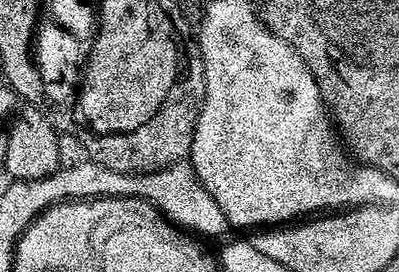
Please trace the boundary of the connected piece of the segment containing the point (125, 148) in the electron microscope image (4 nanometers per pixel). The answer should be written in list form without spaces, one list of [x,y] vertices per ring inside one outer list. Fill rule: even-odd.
[[[204,65],[200,70],[193,70],[193,74],[189,74],[189,82],[185,82],[185,86],[181,86],[181,90],[177,90],[177,94],[169,98],[165,114],[161,114],[161,118],[157,118],[153,126],[145,126],[145,130],[141,130],[141,134],[133,134],[133,138],[113,138],[113,142],[109,142],[109,138],[105,138],[105,142],[93,142],[93,138],[89,138],[88,146],[83,148],[84,153],[88,154],[93,150],[89,158],[98,166],[117,166],[114,171],[116,174],[160,174],[157,166],[162,170],[172,170],[192,155],[195,132],[201,115],[197,106],[205,106]]]

